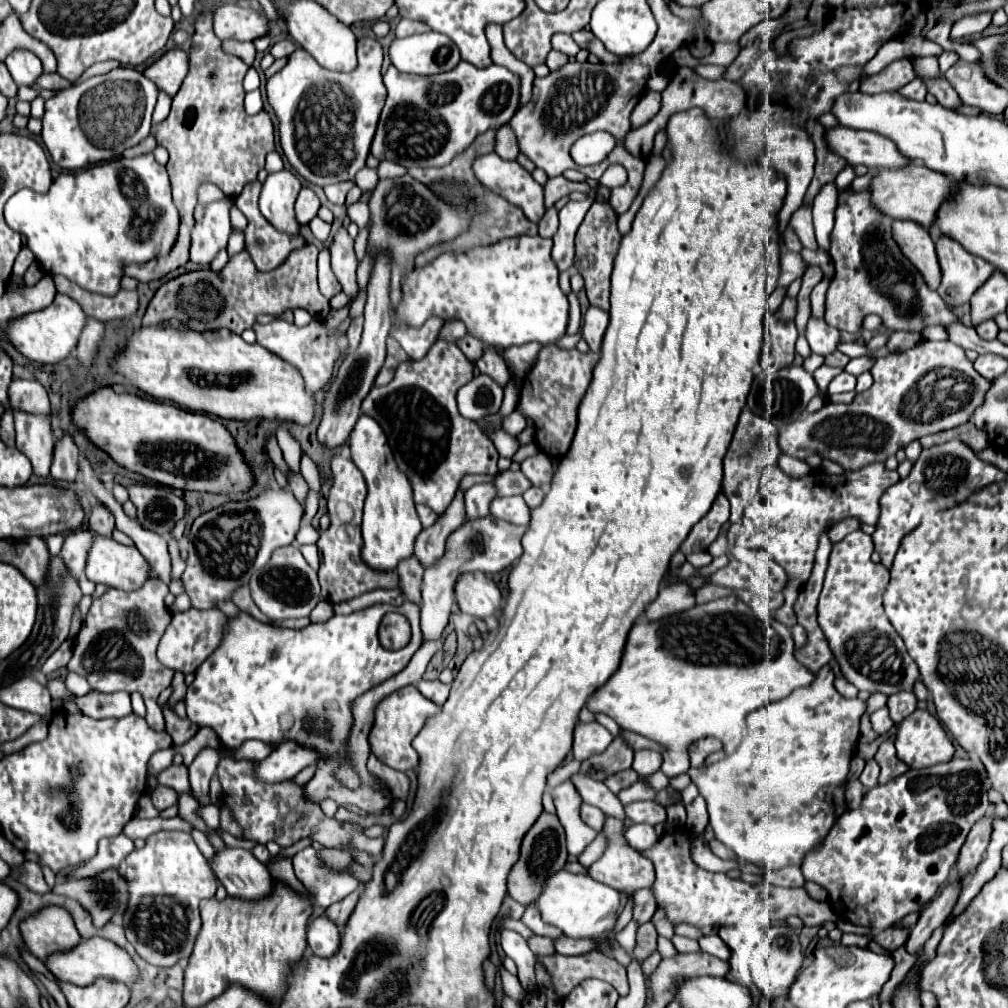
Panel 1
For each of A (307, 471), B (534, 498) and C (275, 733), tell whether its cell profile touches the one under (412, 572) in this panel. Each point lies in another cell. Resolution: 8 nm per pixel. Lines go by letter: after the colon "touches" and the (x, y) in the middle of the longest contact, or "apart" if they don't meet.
A: apart
B: apart
C: touches (412, 601)

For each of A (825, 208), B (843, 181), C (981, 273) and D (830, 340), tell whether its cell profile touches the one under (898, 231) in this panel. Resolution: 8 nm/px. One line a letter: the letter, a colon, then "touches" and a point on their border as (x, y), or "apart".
A: apart
B: apart
C: touches (937, 262)
D: apart

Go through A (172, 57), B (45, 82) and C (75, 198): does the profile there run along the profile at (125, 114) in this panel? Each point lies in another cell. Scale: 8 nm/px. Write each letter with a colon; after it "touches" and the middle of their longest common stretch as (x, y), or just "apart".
A: touches (151, 80)
B: touches (64, 88)
C: touches (93, 165)

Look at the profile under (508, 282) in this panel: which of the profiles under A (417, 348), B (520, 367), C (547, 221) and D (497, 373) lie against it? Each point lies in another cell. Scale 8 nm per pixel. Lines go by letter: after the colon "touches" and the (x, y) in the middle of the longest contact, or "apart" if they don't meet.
A: touches (421, 325)
B: touches (524, 343)
C: touches (544, 236)
D: touches (493, 347)

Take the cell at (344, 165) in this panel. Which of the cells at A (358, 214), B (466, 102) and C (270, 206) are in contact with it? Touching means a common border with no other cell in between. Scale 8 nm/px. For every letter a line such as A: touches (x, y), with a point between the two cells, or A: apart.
A: apart
B: touches (380, 113)
C: touches (297, 175)

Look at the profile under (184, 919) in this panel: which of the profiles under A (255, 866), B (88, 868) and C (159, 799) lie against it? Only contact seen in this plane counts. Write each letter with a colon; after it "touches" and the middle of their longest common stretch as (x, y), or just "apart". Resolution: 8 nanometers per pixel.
A: touches (212, 872)
B: touches (125, 858)
C: apart

